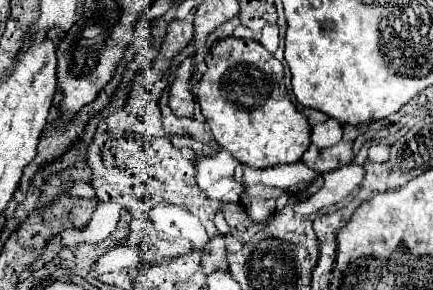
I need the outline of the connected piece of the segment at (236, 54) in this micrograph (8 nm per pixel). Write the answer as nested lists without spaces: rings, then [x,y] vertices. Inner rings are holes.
[[[228,37],[214,43],[208,69],[196,87],[196,99],[200,103],[202,115],[206,119],[206,125],[210,127],[214,141],[222,149],[232,153],[232,157],[242,165],[248,165],[252,169],[266,169],[266,167],[276,167],[284,163],[296,163],[302,159],[304,151],[310,147],[310,125],[306,117],[296,111],[288,95],[288,89],[284,85],[282,63],[274,55],[264,53],[264,47],[256,41]],[[236,93],[244,93],[244,111],[234,103]]]

